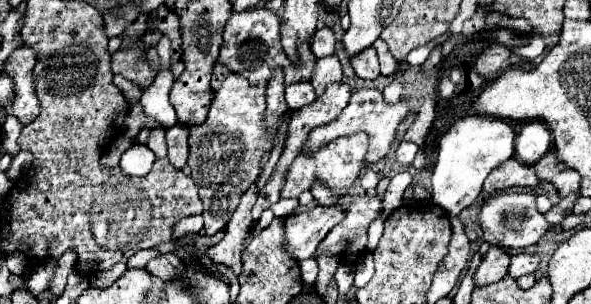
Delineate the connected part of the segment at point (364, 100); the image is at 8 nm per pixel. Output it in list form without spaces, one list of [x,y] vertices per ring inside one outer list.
[[[359,89],[359,91],[355,91],[355,93],[351,95],[349,105],[343,109],[343,113],[341,113],[335,121],[327,123],[327,125],[321,125],[321,127],[315,127],[315,129],[309,133],[309,137],[307,137],[307,141],[303,143],[301,151],[303,151],[303,153],[315,153],[317,149],[321,149],[323,145],[331,143],[333,139],[339,139],[339,137],[345,137],[345,135],[353,135],[353,133],[363,131],[363,133],[367,133],[367,137],[369,137],[369,151],[367,151],[367,155],[365,155],[365,159],[363,159],[363,165],[377,163],[377,161],[381,161],[383,155],[389,151],[391,141],[393,141],[393,137],[395,137],[395,129],[397,129],[397,125],[407,117],[407,113],[409,113],[409,101],[407,101],[407,99],[401,99],[401,101],[395,103],[395,105],[387,105],[387,103],[383,101],[381,91],[377,91],[377,89]]]

